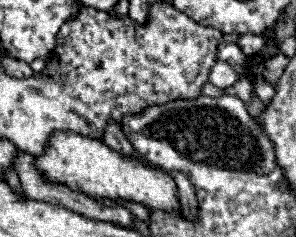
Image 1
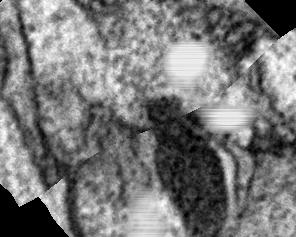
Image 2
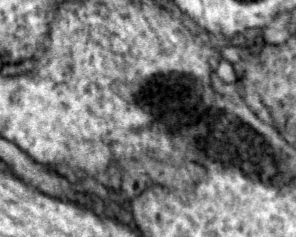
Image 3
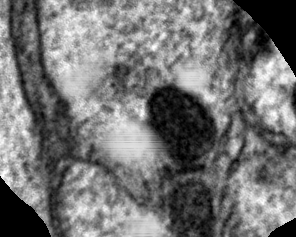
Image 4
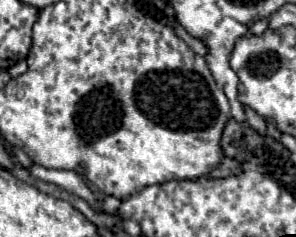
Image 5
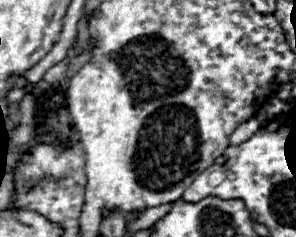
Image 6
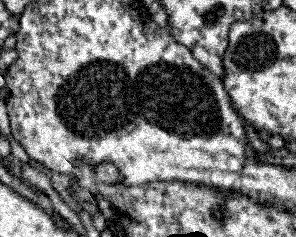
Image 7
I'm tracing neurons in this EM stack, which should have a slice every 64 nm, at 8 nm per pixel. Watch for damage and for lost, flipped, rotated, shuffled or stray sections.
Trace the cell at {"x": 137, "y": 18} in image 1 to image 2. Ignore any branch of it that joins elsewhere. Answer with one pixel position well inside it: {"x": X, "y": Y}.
{"x": 224, "y": 27}

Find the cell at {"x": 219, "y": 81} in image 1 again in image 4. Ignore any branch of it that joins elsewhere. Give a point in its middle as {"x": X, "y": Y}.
{"x": 232, "y": 148}

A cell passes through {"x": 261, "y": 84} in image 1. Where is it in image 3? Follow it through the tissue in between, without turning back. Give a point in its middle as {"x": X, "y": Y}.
{"x": 278, "y": 112}

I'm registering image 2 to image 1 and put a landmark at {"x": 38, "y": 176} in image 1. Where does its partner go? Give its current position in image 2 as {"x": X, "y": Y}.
{"x": 20, "y": 86}

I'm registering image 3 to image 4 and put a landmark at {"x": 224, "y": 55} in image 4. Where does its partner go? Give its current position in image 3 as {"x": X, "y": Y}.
{"x": 151, "y": 20}

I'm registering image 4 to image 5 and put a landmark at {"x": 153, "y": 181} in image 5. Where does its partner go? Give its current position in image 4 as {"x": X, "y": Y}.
{"x": 105, "y": 164}

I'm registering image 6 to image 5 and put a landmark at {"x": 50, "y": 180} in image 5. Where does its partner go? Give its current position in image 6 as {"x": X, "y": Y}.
{"x": 78, "y": 27}

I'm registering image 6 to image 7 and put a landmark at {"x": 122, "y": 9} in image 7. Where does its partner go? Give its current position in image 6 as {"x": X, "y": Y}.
{"x": 249, "y": 87}

